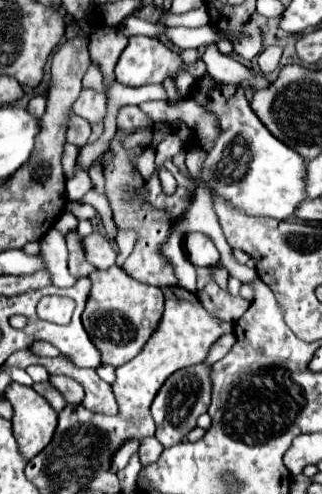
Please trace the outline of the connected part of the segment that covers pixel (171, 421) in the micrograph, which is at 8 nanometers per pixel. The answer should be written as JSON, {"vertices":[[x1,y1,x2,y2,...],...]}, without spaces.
{"vertices":[[195,364,191,368,177,370,157,392,153,404,151,404,151,414,157,424,155,438,163,444,163,448,169,448,173,444,179,444,189,430,197,426,199,414,207,412,211,402,211,364]]}

